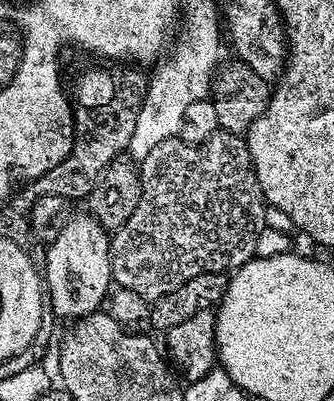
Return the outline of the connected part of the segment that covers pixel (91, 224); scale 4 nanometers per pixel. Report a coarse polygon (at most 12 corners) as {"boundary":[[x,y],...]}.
{"boundary":[[72,215],[46,246],[54,316],[78,319],[108,300],[111,238]]}

